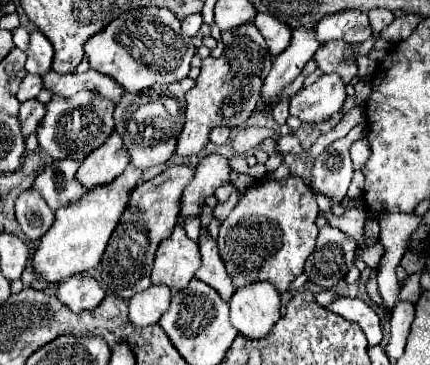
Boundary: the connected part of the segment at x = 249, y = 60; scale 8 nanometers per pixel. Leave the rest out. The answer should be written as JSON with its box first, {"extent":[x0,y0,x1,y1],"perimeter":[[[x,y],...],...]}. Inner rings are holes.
{"extent":[176,22,272,156],"perimeter":[[[246,22],[230,32],[222,32],[222,42],[222,56],[202,60],[196,86],[190,90],[190,94],[186,94],[186,124],[176,146],[176,154],[180,156],[198,154],[208,144],[208,132],[214,126],[242,126],[262,98],[260,90],[272,68],[272,56],[260,30],[254,26],[254,22]]]}

